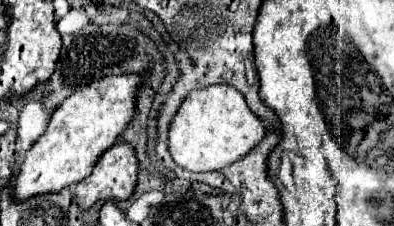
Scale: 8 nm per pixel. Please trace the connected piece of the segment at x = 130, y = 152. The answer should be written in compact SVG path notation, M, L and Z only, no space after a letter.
M118 140L110 150L106 150L102 154L102 158L94 166L92 174L76 184L76 188L74 188L74 200L76 200L76 204L80 208L90 208L98 200L114 200L114 202L128 200L132 196L136 180L138 180L138 168L140 168L140 164L138 164L134 146L128 144L128 142L124 142L124 140Z

